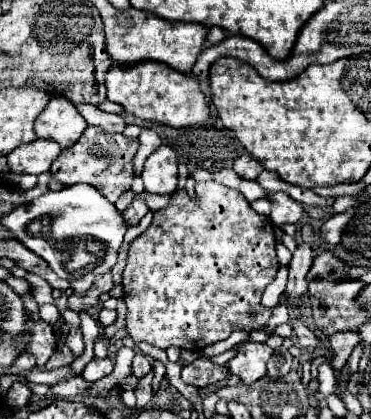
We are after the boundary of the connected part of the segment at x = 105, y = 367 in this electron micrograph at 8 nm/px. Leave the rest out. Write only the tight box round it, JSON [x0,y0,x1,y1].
[82,358,114,382]

